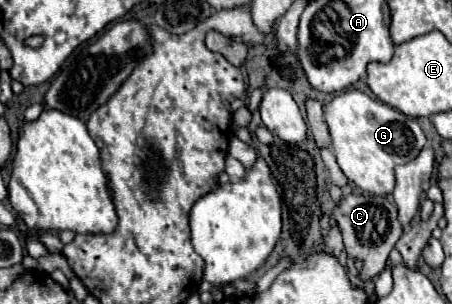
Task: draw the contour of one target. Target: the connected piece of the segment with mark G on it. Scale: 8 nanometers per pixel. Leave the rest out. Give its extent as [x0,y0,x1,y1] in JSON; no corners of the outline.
[325,89,427,195]

